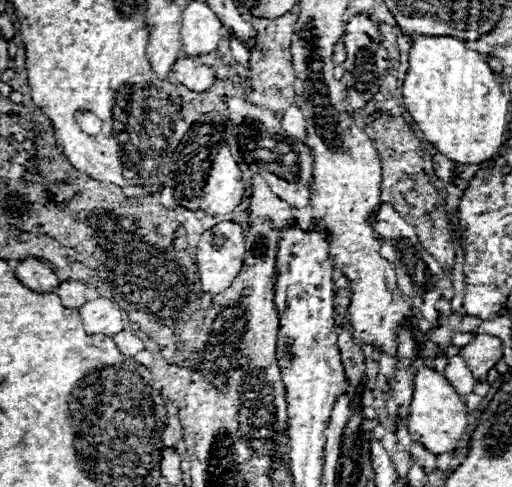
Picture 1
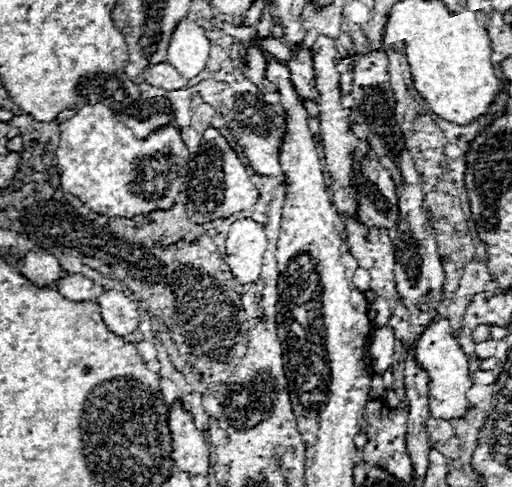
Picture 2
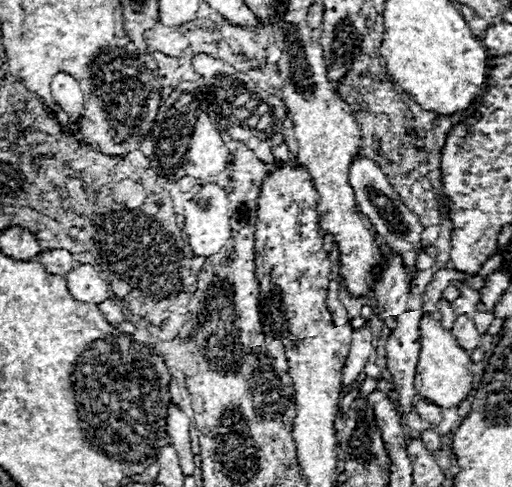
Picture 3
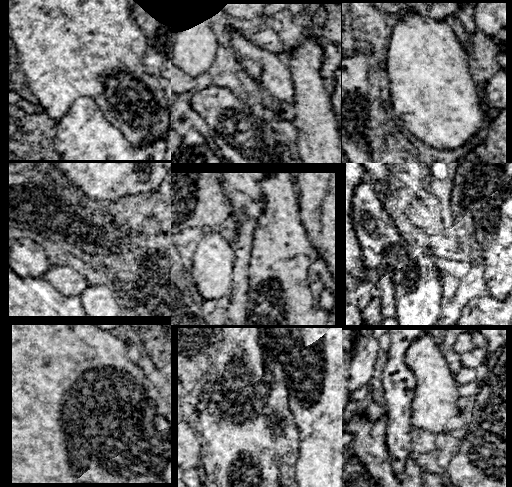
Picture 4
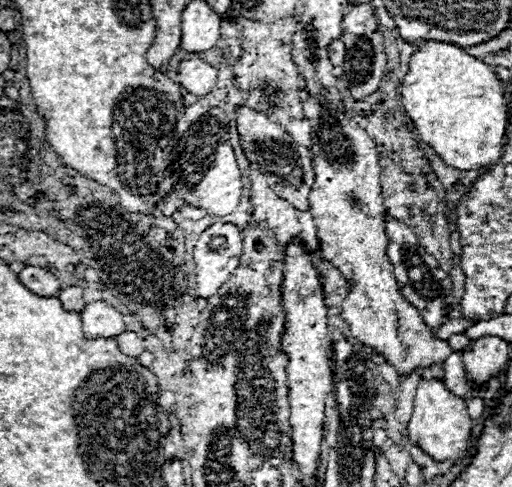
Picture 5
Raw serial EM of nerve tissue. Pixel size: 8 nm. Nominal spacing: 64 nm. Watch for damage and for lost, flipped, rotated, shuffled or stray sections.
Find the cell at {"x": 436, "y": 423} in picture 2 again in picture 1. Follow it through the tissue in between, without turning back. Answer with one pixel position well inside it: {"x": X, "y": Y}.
{"x": 423, "y": 457}

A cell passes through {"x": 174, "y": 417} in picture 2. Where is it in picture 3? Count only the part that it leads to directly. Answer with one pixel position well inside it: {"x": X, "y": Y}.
{"x": 178, "y": 423}

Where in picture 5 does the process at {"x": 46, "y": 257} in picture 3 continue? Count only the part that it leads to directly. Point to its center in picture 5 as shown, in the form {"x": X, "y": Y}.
{"x": 72, "y": 297}

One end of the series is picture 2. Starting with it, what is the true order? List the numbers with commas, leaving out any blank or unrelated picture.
2, 4, 3, 1, 5

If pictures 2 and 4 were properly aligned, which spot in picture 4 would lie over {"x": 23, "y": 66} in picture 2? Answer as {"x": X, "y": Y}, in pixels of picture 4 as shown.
{"x": 39, "y": 52}

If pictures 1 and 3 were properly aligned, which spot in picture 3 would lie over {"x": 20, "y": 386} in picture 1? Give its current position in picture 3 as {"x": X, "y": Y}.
{"x": 26, "y": 360}

